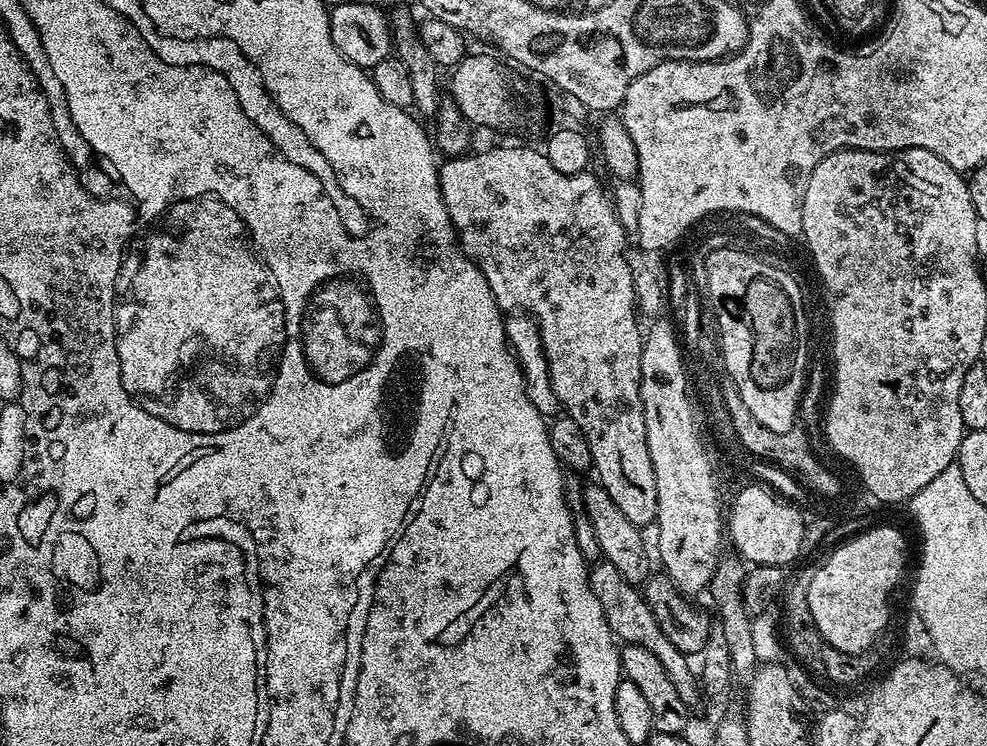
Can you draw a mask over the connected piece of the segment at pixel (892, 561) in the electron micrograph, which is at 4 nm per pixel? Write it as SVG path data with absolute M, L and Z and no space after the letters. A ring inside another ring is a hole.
M872 528L869 532L838 545L829 554L828 561L816 568L814 582L810 582L808 591L810 614L814 614L814 622L827 647L858 655L868 651L879 641L881 632L890 623L888 595L895 590L903 568L904 536L896 528Z

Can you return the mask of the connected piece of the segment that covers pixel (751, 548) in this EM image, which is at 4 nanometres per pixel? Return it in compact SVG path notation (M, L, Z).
M759 489L744 490L744 496L730 502L732 509L726 512L726 536L732 539L735 551L741 560L749 565L772 564L789 566L799 558L800 552L805 551L803 544L803 526L800 519L799 507L791 510L784 508L781 500L768 496L768 492L761 493Z

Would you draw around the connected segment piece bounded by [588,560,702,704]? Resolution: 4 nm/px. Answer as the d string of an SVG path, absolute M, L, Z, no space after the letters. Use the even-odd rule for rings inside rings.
M600 560L598 562L599 563L596 566L594 564L589 569L588 581L590 582L591 589L594 592L594 596L596 598L598 598L599 605L602 606L603 613L604 613L604 615L606 615L607 624L610 626L613 635L616 636L616 638L621 643L642 646L642 648L648 650L650 652L650 654L654 654L654 656L656 658L658 658L658 662L660 662L662 664L662 666L665 667L666 672L668 673L668 675L670 677L670 682L672 682L674 685L674 690L677 690L678 694L681 695L682 700L684 702L686 702L687 704L689 704L692 701L692 692L702 692L702 688L701 688L697 673L695 672L693 665L692 665L692 668L690 666L689 660L691 660L691 659L684 652L678 650L678 648L676 646L674 646L674 644L672 642L670 642L670 640L668 639L666 634L663 633L662 628L658 624L657 618L654 617L654 612L652 610L650 610L650 608L649 608L648 601L645 600L645 598L643 597L643 593L635 585L629 583L629 581L626 578L623 578L622 574L620 574L619 571L617 569L615 569L613 563L610 563L610 562L605 561L605 560Z

